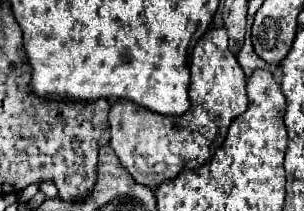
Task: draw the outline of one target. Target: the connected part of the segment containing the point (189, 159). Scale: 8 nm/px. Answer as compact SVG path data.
M212 28L198 40L198 44L192 50L190 70L192 70L192 76L190 76L190 92L188 94L190 94L192 106L182 116L176 116L176 118L160 116L160 114L154 114L130 100L120 100L110 108L110 132L112 132L110 148L116 152L122 168L128 170L128 174L138 184L144 184L152 190L156 190L164 182L174 180L174 176L178 176L186 168L200 168L200 166L208 164L208 160L212 158L212 154L218 146L220 134L226 134L232 120L238 118L240 114L244 114L246 106L248 106L246 74L244 74L242 66L238 64L238 60L234 58L234 54L228 50L228 36L226 36L224 28Z

